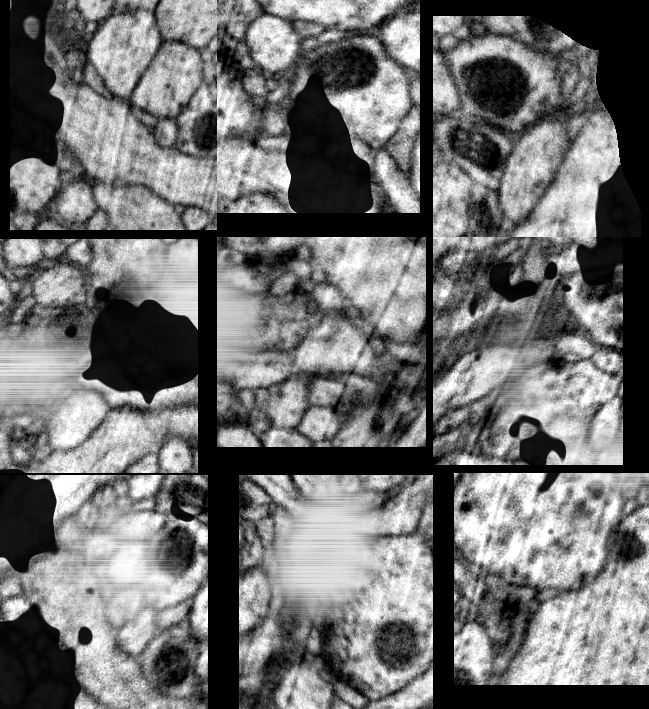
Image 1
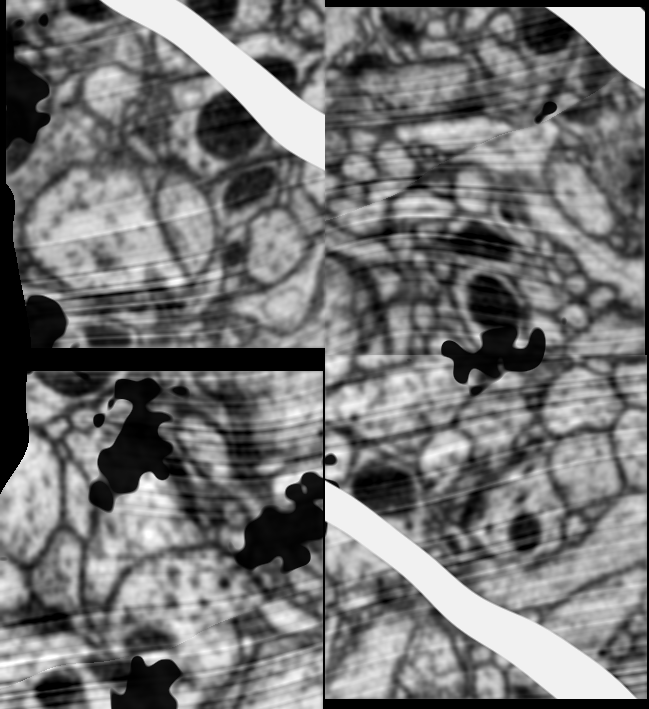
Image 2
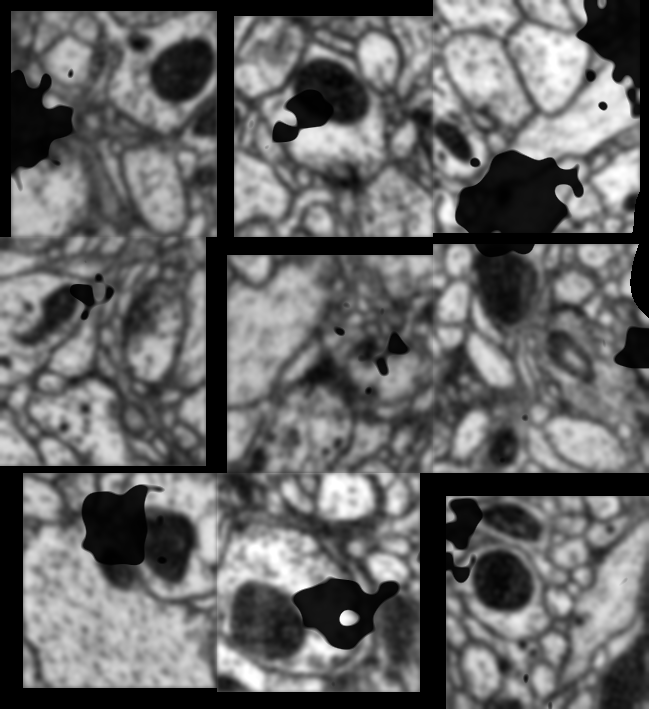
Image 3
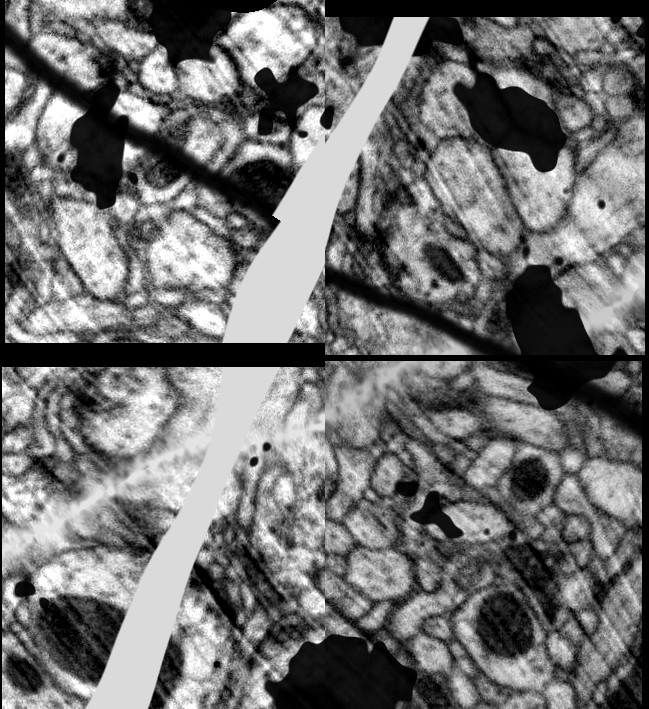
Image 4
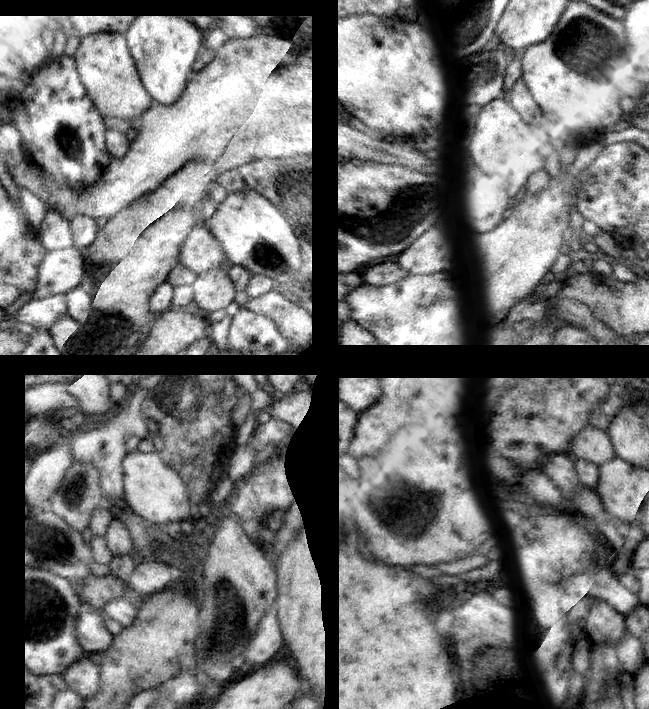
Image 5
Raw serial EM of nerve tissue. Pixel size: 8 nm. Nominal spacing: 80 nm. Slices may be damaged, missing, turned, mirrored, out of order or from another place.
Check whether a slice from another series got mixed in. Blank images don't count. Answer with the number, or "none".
none

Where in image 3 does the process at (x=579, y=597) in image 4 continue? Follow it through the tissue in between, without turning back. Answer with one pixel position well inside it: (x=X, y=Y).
(x=568, y=556)

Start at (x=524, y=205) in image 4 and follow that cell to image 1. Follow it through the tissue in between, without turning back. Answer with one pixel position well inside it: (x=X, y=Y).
(x=121, y=51)

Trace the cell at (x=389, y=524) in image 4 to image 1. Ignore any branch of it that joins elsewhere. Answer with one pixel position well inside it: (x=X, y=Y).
(x=288, y=401)

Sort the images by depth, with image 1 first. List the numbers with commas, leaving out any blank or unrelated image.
1, 2, 5, 3, 4

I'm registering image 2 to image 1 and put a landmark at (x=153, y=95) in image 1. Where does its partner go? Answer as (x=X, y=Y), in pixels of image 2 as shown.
(x=602, y=480)

